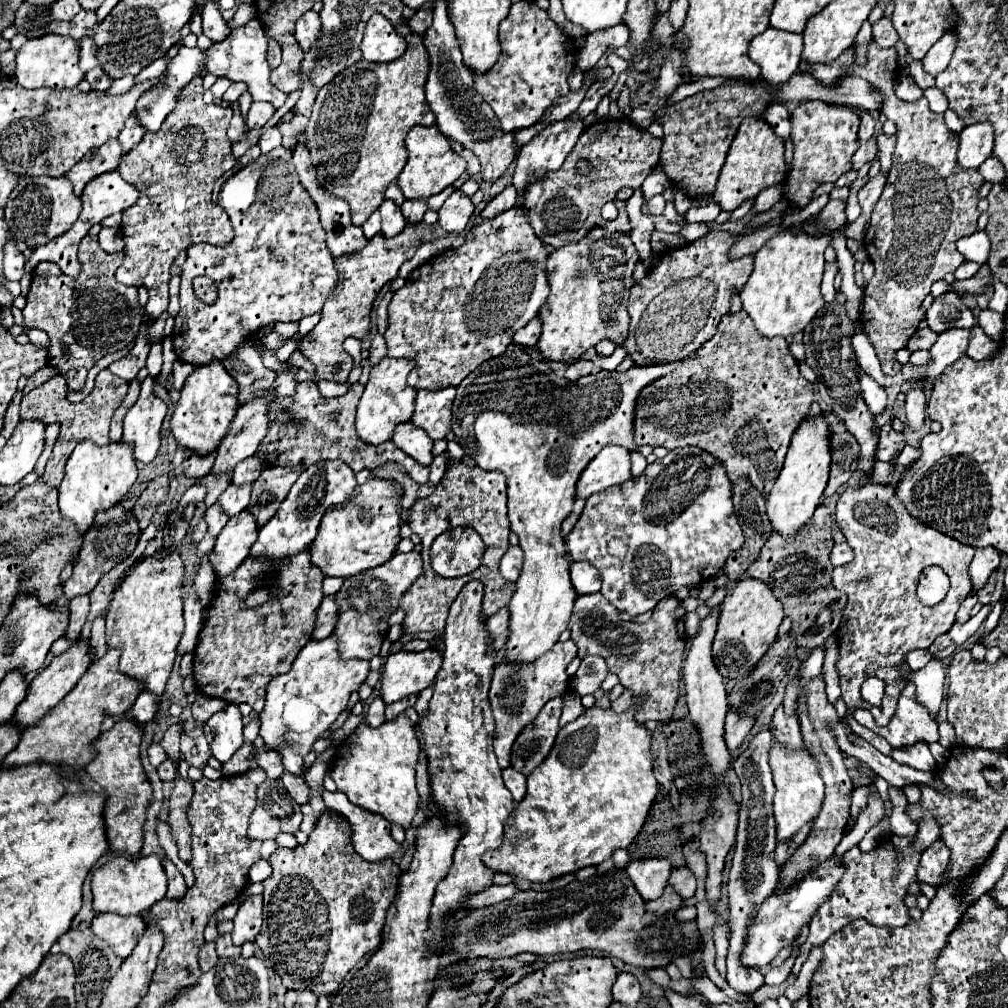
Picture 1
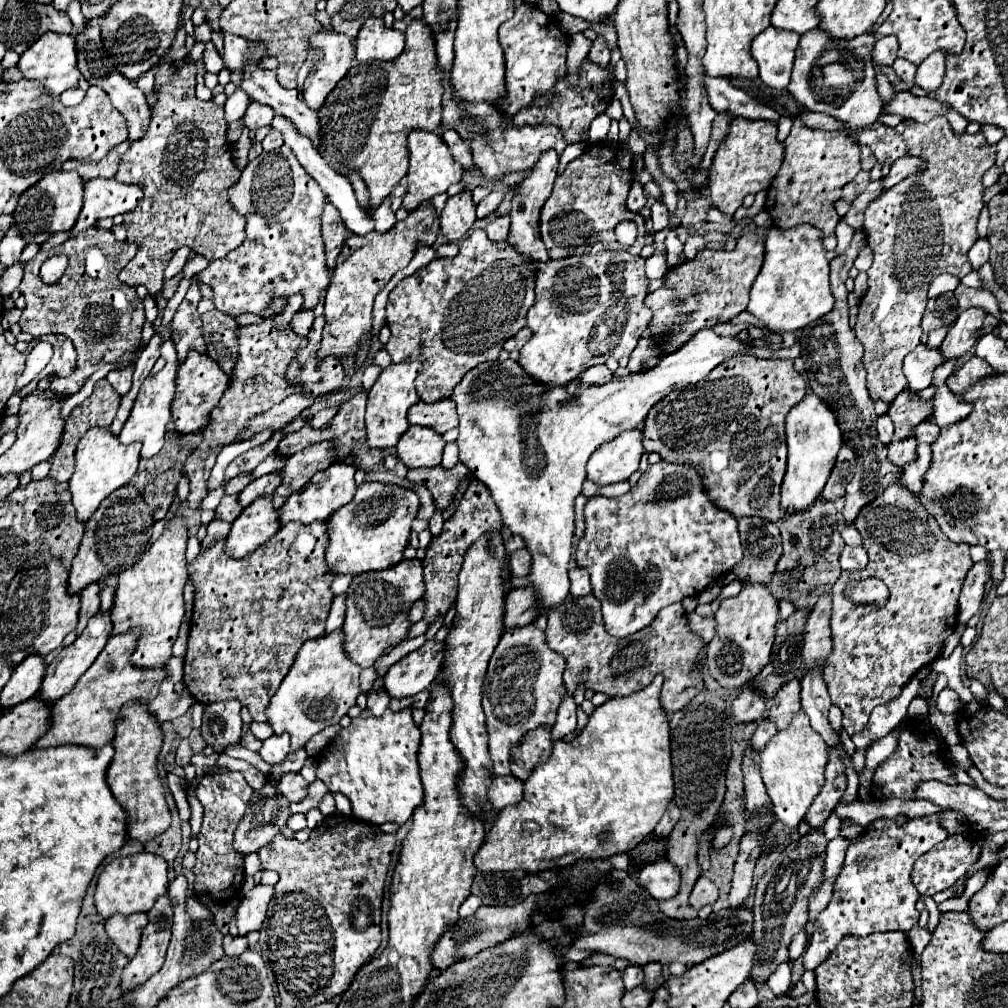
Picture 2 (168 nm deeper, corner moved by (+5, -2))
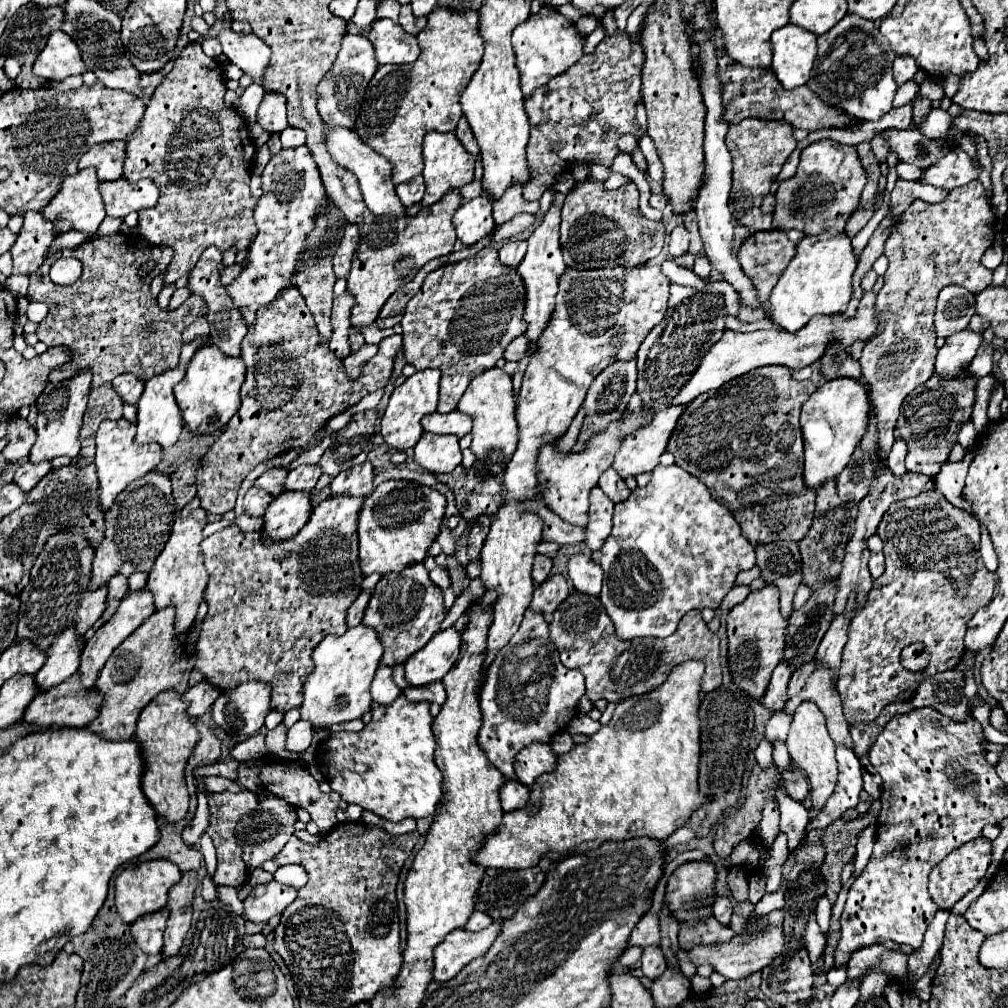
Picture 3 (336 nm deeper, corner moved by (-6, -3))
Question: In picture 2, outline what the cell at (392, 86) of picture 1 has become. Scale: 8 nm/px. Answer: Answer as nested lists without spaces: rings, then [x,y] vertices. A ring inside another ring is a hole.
[[[414,20],[404,34],[406,48],[396,60],[354,64],[348,76],[342,78],[342,82],[328,96],[326,104],[318,110],[324,146],[322,158],[338,172],[344,168],[356,168],[372,194],[372,208],[376,208],[408,172],[408,134],[412,130],[434,132],[440,126],[442,116],[440,100],[444,88],[440,88],[440,80],[444,78],[444,72],[440,72],[436,64],[436,42],[432,40],[432,28],[428,28],[424,20]]]

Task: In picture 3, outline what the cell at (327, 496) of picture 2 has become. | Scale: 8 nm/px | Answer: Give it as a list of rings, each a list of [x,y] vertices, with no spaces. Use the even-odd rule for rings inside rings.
[[[369,461],[341,471],[331,481],[329,497],[367,497],[373,491],[373,465]]]

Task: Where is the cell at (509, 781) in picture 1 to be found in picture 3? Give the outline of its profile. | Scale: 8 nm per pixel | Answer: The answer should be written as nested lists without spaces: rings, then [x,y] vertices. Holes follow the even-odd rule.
[[[509,779],[501,787],[499,795],[501,795],[501,807],[505,811],[515,811],[515,809],[521,809],[527,805],[531,793],[529,793],[527,785],[521,785],[517,779]]]

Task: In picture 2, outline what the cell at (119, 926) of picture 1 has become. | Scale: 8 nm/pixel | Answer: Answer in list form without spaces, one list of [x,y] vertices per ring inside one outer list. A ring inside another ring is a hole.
[[[142,912],[130,916],[114,914],[106,922],[106,934],[112,936],[112,942],[118,946],[120,952],[132,958],[138,952],[142,928],[146,928],[146,924],[148,924],[148,916]]]

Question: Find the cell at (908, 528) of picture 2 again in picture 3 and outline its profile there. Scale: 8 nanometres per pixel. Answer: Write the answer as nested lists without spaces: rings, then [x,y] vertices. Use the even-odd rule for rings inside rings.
[[[935,489],[923,491],[915,497],[891,505],[877,527],[877,535],[885,543],[883,555],[887,567],[885,573],[873,581],[873,589],[865,607],[849,623],[849,639],[843,647],[843,663],[837,681],[843,715],[849,725],[875,721],[881,709],[891,701],[899,697],[903,697],[905,701],[913,699],[923,679],[953,669],[961,661],[965,651],[963,637],[967,623],[977,613],[977,609],[985,607],[993,599],[995,589],[995,573],[985,569],[979,555],[979,523],[967,511],[953,507]],[[911,643],[923,643],[929,649],[931,659],[923,673],[911,673],[899,661],[903,647]]]

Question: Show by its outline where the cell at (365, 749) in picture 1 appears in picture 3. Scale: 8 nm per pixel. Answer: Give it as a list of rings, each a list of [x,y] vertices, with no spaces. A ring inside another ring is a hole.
[[[403,695],[391,705],[373,705],[373,719],[361,731],[331,733],[317,749],[317,765],[321,767],[331,789],[347,803],[357,803],[367,811],[373,811],[381,819],[401,821],[405,817],[423,819],[435,813],[441,801],[441,771],[433,763],[435,739],[431,733],[429,703],[409,703]]]

